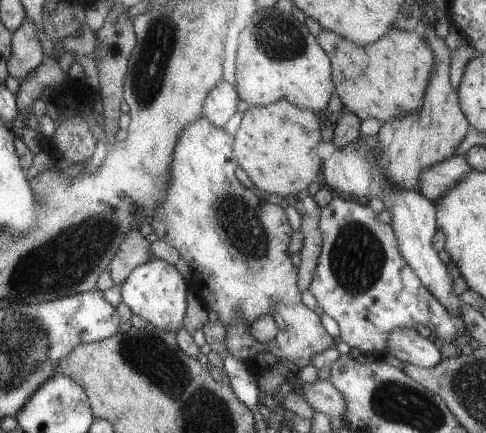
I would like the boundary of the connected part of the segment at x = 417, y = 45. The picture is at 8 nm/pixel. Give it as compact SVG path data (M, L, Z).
M391 29L371 45L355 45L335 33L323 31L319 45L329 54L332 81L345 109L359 119L379 119L385 123L391 117L417 113L423 105L425 89L433 69L433 51L425 37L415 32Z

